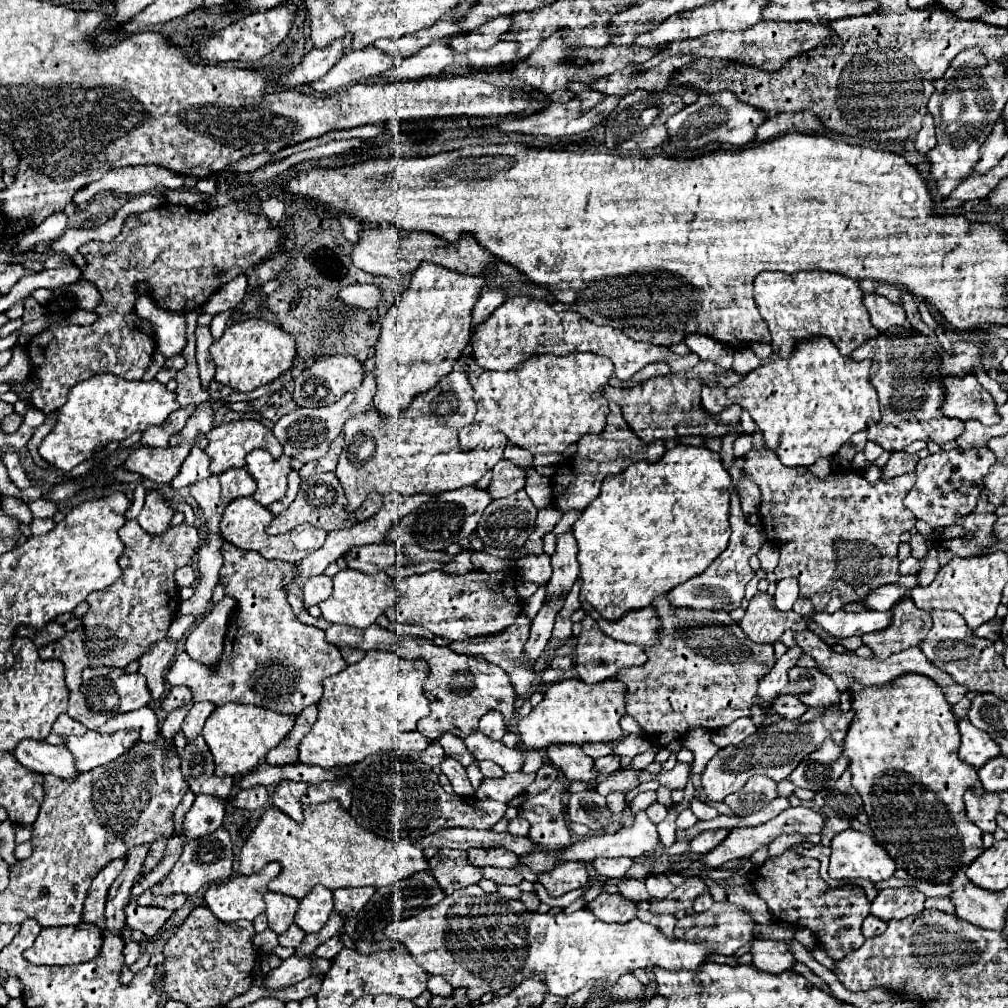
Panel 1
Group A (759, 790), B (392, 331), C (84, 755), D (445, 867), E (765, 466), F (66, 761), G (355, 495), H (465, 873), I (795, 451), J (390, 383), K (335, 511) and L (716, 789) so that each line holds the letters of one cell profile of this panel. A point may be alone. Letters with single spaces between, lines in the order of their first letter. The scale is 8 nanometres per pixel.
A
B J
C
D H
E
F
G
I
K
L

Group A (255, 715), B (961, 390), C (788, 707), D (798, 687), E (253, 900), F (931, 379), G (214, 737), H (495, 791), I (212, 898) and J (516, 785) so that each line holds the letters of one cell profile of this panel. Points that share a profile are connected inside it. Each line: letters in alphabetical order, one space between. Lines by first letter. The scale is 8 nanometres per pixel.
A G
B
C
D
E I
F
H J

